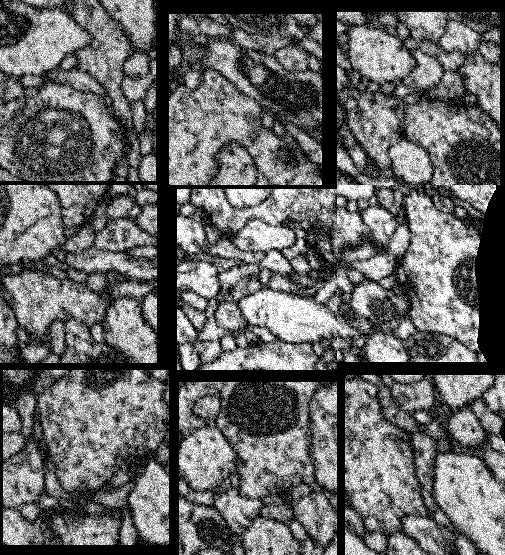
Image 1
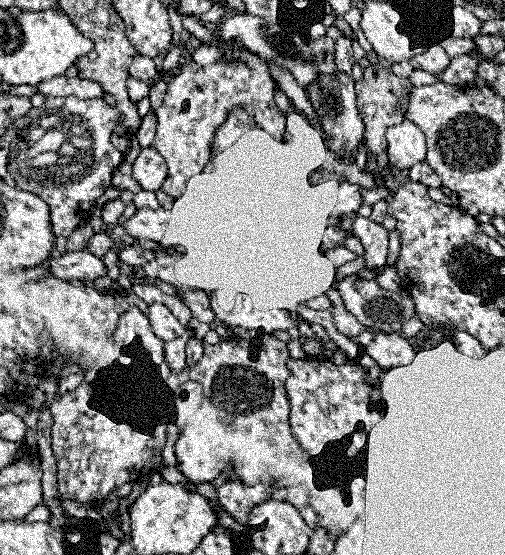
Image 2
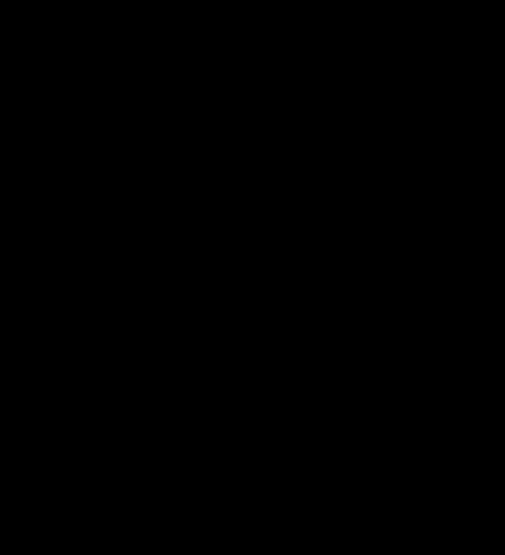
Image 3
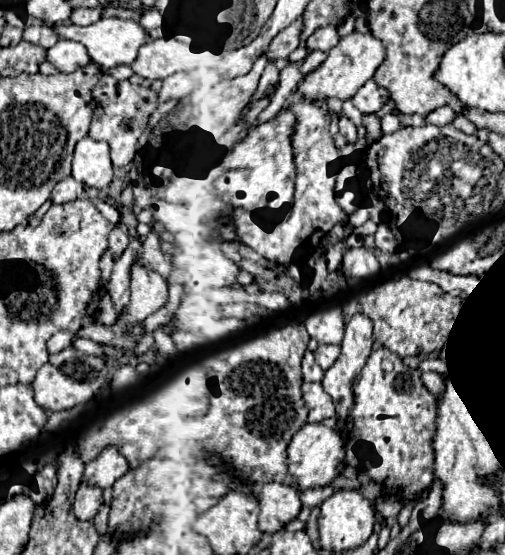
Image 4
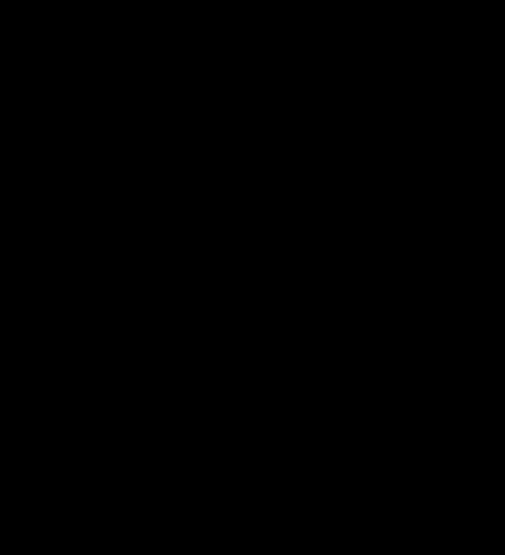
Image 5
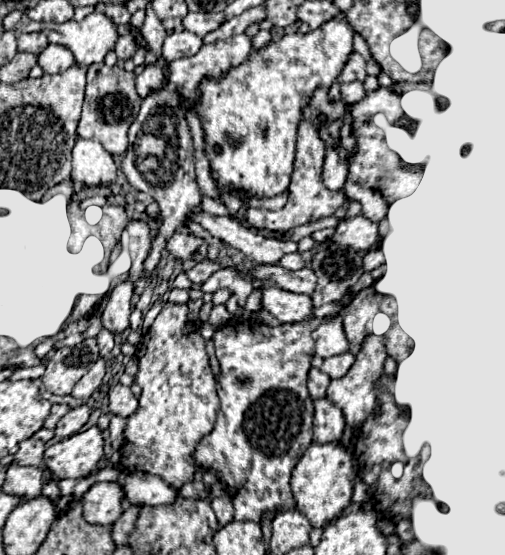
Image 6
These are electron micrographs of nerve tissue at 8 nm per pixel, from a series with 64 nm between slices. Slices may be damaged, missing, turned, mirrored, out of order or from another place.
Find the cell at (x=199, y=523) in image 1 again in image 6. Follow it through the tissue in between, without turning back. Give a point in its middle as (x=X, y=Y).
(x=352, y=536)

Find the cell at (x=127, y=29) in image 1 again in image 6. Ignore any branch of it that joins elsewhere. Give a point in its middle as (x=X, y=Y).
(x=253, y=121)

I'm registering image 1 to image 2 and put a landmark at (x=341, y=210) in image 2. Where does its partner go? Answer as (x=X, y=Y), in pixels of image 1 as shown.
(x=345, y=196)

